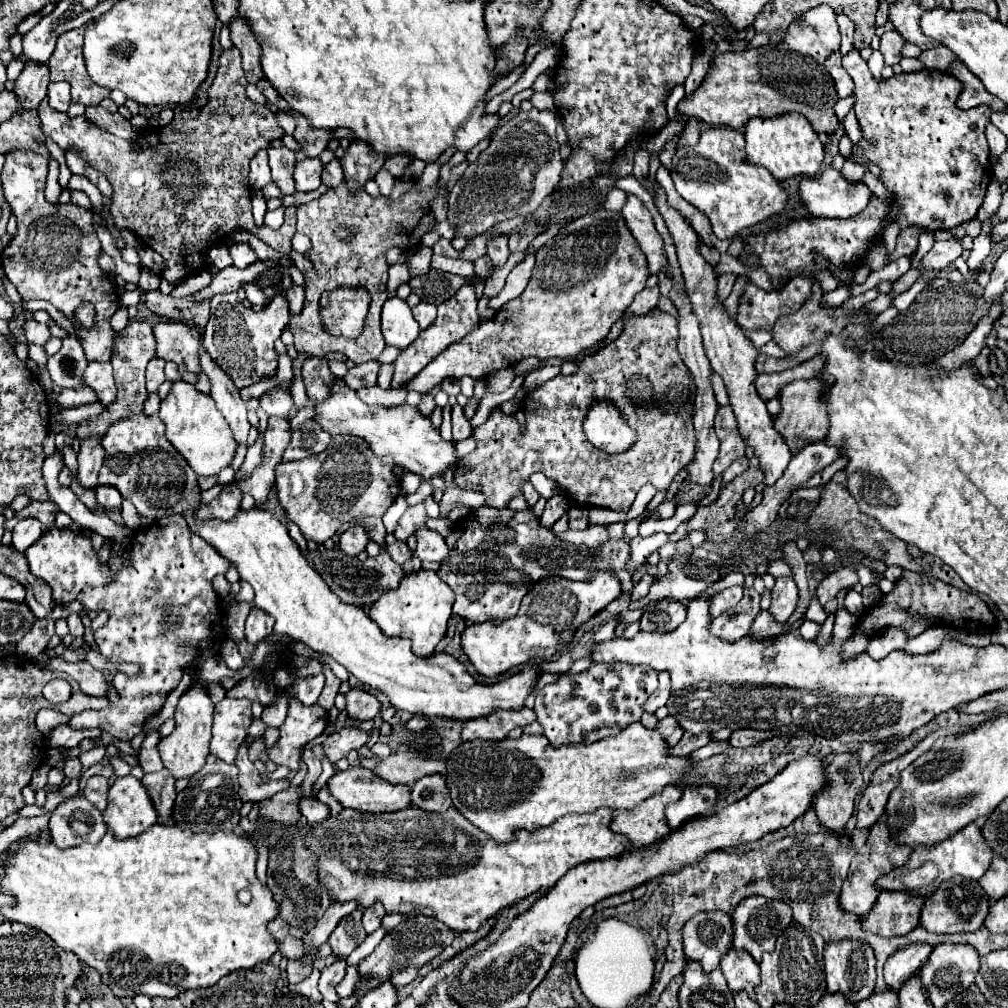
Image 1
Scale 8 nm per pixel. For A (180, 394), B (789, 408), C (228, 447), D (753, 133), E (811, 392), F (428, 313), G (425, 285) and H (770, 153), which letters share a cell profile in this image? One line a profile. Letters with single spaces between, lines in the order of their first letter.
A C
B E
D H
F
G

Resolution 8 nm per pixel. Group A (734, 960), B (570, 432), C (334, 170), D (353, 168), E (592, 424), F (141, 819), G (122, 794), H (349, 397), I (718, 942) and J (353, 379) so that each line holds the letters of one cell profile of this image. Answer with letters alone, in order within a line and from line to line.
A
B
C
D
E
F G
H
I
J

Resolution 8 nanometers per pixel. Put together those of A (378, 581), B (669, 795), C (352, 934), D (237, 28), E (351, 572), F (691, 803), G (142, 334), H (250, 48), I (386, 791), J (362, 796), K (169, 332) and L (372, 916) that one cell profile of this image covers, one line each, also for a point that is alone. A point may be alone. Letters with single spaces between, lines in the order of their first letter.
A E
B
C
D H
F
G
I J
K
L

